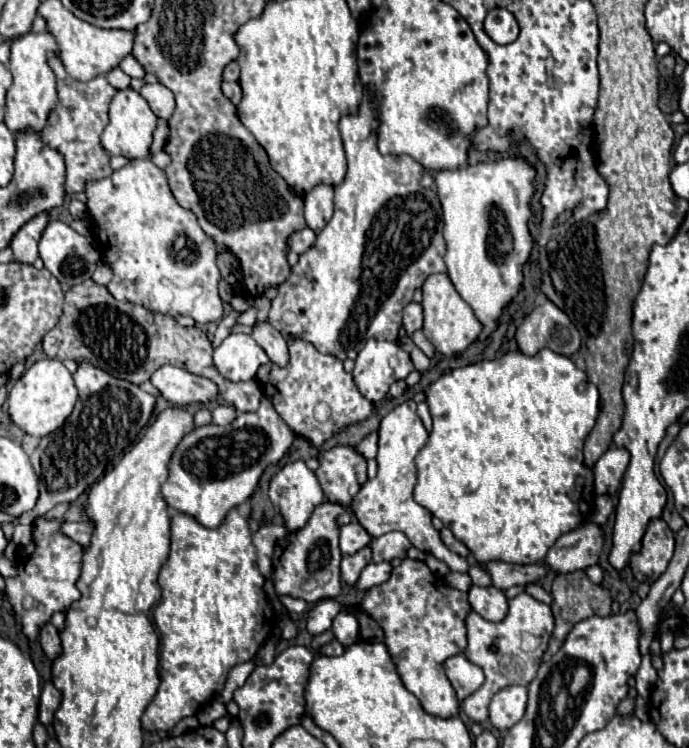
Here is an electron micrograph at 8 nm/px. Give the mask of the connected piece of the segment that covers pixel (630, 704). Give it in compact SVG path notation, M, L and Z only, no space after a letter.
M629 690L629 694L619 702L619 706L617 706L617 714L619 714L619 716L629 716L629 714L633 714L635 698L637 698L637 692L635 692L635 690Z

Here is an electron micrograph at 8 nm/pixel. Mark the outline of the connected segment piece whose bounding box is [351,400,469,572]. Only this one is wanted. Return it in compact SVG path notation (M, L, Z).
M407 400L393 408L383 420L379 428L379 454L377 454L377 476L369 480L359 494L351 502L351 510L355 512L359 524L373 536L381 536L391 530L401 530L409 542L425 552L435 556L437 560L445 562L453 572L467 572L469 560L453 554L439 538L439 532L431 526L431 512L427 512L423 506L419 506L413 500L413 486L417 480L417 468L415 468L415 456L417 452L427 444L427 430L421 422L421 418L415 412L415 402Z

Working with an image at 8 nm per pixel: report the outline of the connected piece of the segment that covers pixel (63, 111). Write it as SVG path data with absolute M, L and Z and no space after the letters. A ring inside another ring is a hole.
M51 56L51 60L47 60L49 68L55 72L57 78L57 92L59 92L59 104L57 108L51 112L47 126L43 128L41 136L43 142L49 148L55 148L67 166L67 182L65 188L69 194L73 192L83 192L85 184L89 180L99 180L99 178L107 178L113 174L111 166L109 166L109 158L107 152L103 152L101 146L101 130L107 126L109 122L109 102L115 96L115 88L105 80L105 76L97 76L89 82L79 82L79 80L69 80L63 64L59 62L57 56Z

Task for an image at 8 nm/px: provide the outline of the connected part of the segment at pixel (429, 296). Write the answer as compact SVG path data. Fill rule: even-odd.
M431 274L425 284L423 284L423 314L425 314L425 324L423 324L423 334L425 338L445 356L453 356L463 352L469 344L473 344L481 332L481 324L475 318L471 306L459 296L455 290L451 278L447 274Z

